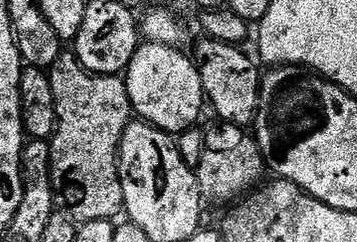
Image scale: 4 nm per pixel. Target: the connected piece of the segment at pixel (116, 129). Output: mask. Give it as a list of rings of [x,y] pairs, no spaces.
[[[76,61],[64,63],[54,66],[48,72],[57,106],[57,130],[51,136],[50,153],[50,181],[53,185],[54,206],[78,225],[96,219],[113,219],[116,211],[120,212],[123,207],[119,148],[121,132],[131,119],[125,80],[121,75],[92,75]]]

